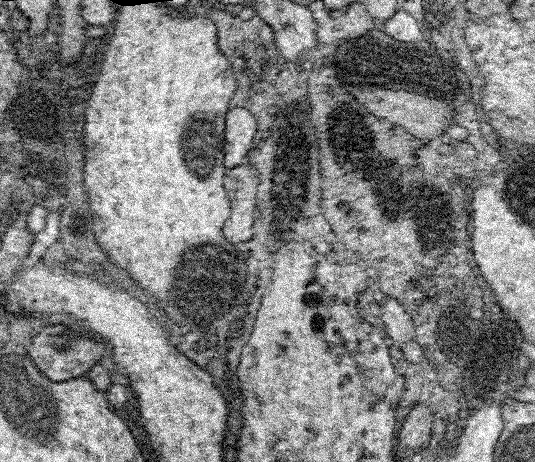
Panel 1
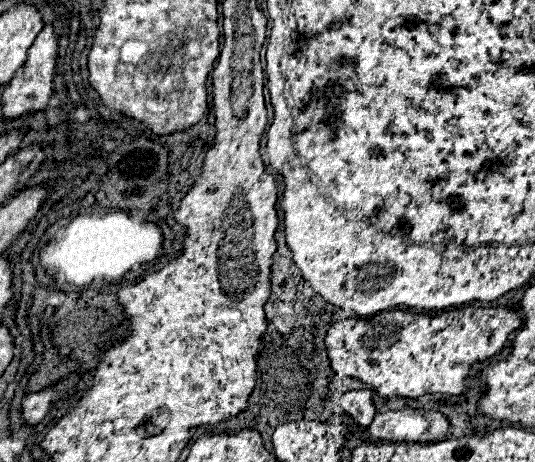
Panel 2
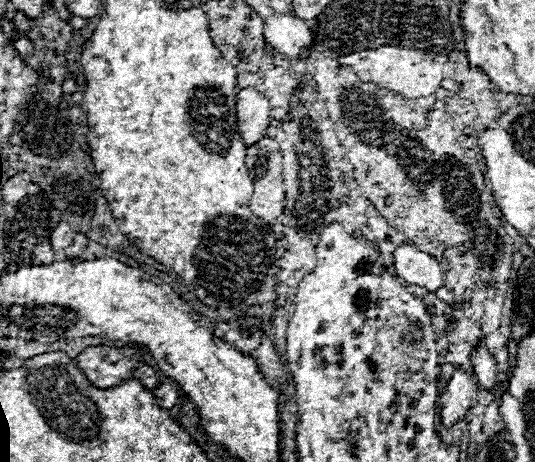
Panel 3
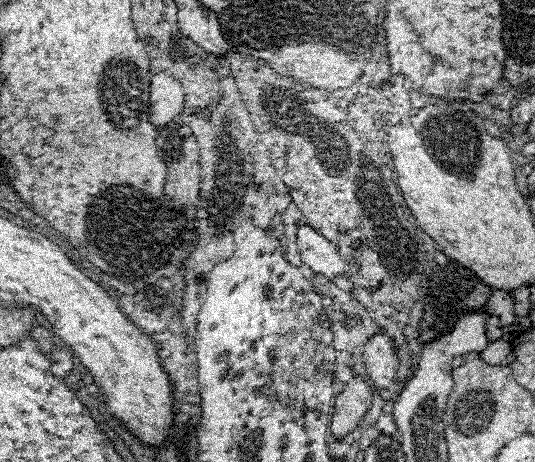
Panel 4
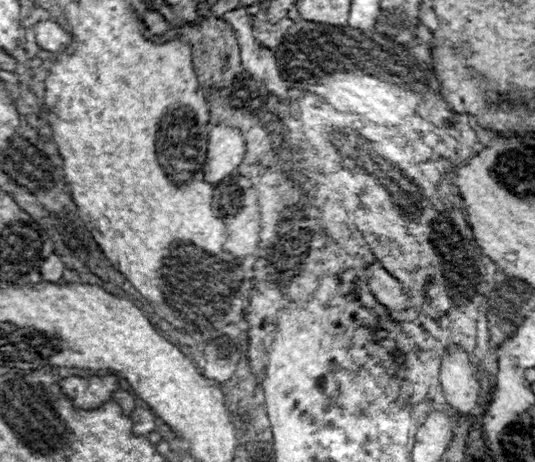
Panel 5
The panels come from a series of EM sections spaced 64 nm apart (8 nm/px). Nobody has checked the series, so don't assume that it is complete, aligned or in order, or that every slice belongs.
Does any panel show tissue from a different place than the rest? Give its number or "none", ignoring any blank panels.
2

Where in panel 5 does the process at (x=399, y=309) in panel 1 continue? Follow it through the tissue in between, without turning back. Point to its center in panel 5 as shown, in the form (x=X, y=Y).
(x=390, y=292)

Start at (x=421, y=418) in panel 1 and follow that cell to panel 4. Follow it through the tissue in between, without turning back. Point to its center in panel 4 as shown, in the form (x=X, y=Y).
(x=351, y=406)

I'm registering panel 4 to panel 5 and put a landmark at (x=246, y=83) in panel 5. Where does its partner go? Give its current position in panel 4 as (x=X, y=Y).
(x=183, y=41)

